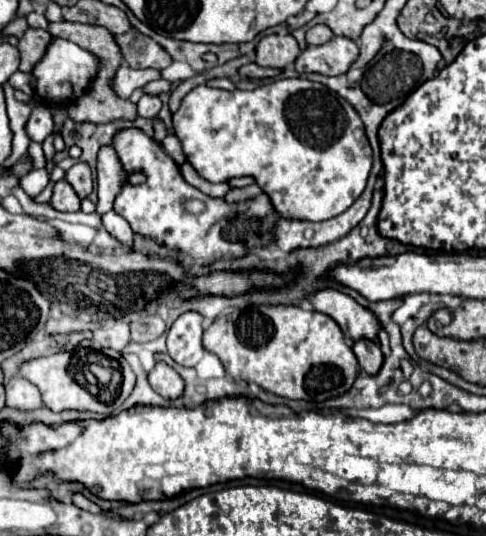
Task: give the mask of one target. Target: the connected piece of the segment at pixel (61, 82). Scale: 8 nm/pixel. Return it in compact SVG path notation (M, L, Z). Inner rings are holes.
M53 36L45 54L33 68L33 76L37 78L37 88L35 88L37 100L41 100L45 104L51 104L51 102L67 104L89 90L97 72L99 72L99 62L97 62L97 58L93 58L93 54L89 54L87 50L81 50L71 40Z

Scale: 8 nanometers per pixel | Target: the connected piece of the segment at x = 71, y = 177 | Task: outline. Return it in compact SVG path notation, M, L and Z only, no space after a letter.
M77 162L65 176L65 180L75 188L79 198L87 198L93 192L93 170L85 162Z

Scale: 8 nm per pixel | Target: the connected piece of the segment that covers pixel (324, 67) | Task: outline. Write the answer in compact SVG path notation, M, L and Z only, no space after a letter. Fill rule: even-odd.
M335 36L327 44L307 46L295 60L297 72L319 72L325 76L339 76L357 60L359 48L345 36Z

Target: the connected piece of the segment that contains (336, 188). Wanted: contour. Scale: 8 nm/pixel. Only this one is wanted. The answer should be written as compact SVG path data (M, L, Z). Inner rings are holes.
M281 78L255 90L233 92L201 84L183 98L179 110L173 114L173 126L187 160L205 180L229 182L231 178L253 176L283 218L319 222L345 212L365 190L373 162L363 122L353 106L319 82L301 78Z

